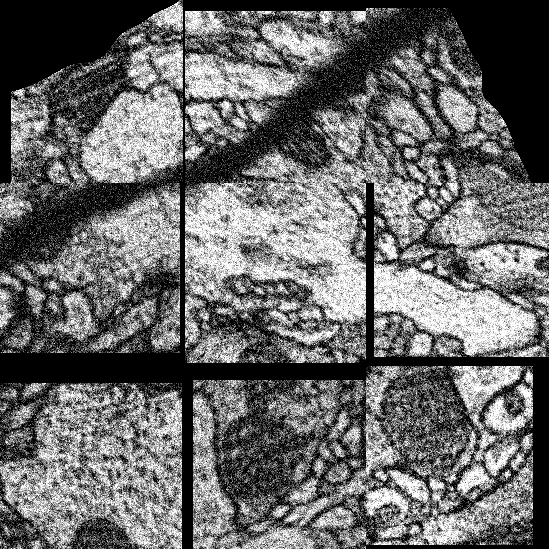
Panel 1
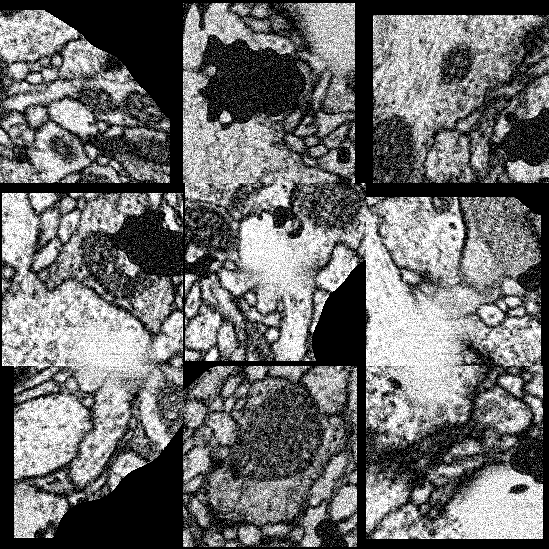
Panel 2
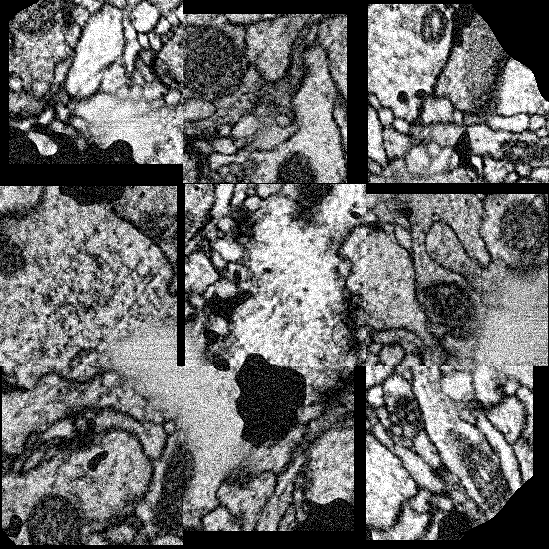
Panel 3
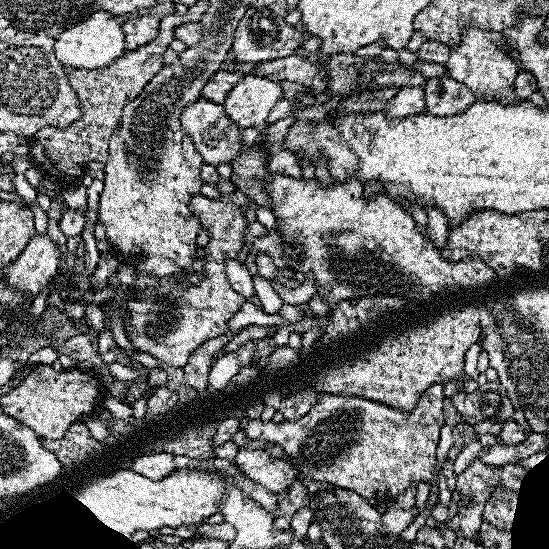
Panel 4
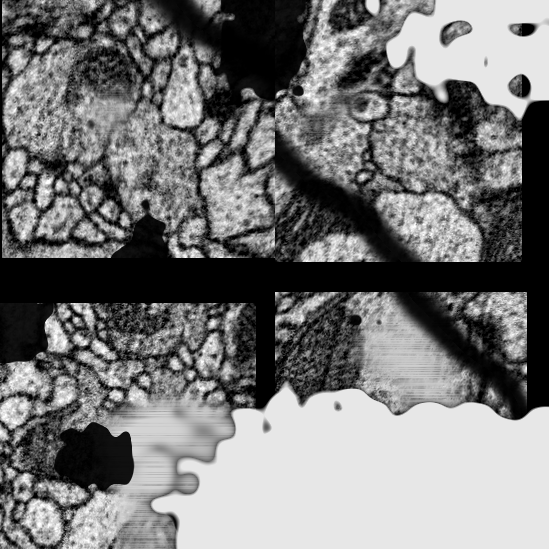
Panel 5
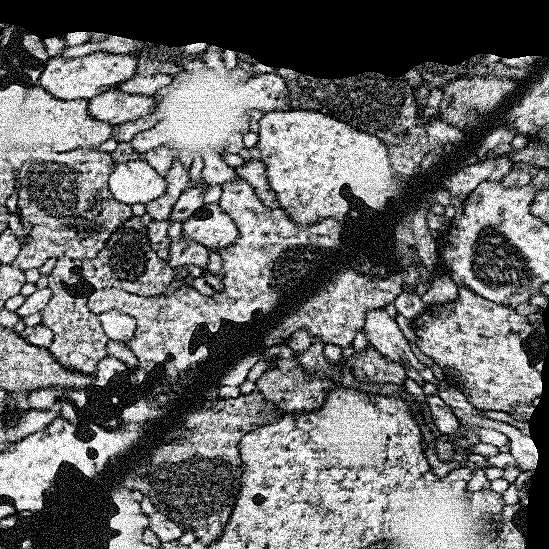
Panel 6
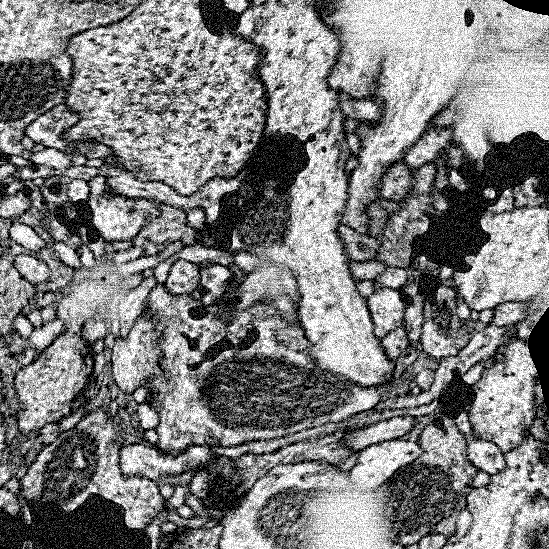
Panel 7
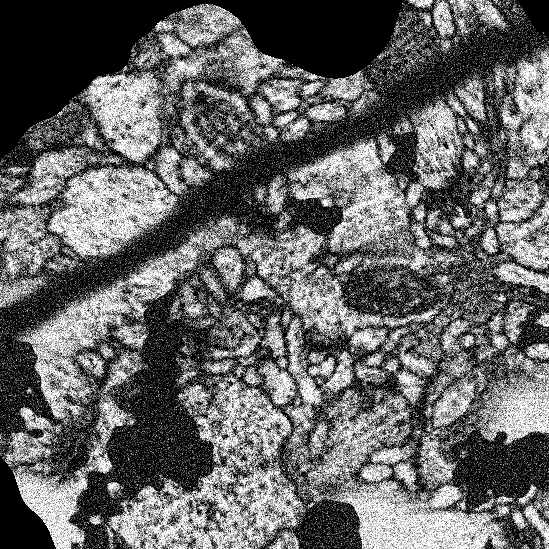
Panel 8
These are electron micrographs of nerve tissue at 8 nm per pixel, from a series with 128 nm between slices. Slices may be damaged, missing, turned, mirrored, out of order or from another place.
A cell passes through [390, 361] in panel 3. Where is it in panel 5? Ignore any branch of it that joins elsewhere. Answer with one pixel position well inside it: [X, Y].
[120, 22]

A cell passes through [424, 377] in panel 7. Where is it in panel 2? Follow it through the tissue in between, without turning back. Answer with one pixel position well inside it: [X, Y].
[266, 301]

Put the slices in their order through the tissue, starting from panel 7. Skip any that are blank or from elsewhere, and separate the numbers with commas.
7, 4, 8, 3, 2, 1, 6, 5

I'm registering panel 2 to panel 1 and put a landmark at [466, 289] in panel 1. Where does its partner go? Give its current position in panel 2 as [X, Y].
[399, 258]

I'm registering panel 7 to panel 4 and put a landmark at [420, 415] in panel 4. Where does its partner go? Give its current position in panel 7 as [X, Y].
[78, 25]

